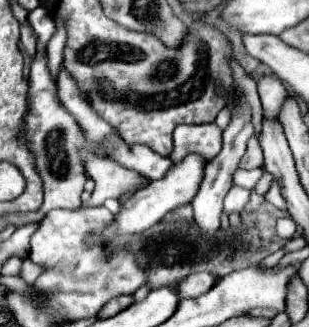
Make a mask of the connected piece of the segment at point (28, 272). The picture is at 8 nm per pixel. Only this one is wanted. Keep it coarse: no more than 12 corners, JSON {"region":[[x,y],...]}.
{"region":[[25,259],[21,267],[21,279],[27,283],[35,283],[41,275],[41,269]]}

